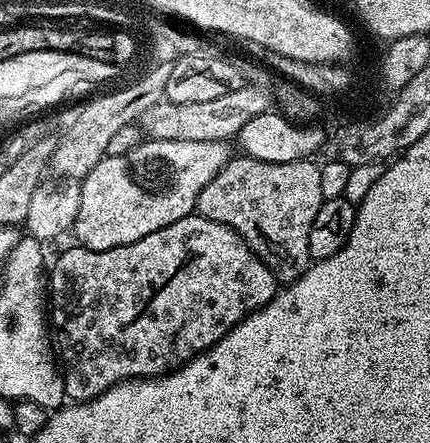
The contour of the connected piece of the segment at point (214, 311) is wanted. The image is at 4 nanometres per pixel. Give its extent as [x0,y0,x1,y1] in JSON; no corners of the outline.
[50,215,278,403]

